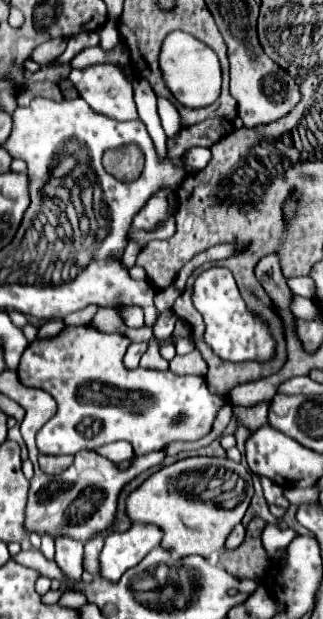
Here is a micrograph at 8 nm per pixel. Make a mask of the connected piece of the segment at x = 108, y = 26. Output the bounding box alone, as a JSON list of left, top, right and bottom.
[98,20,120,48]

